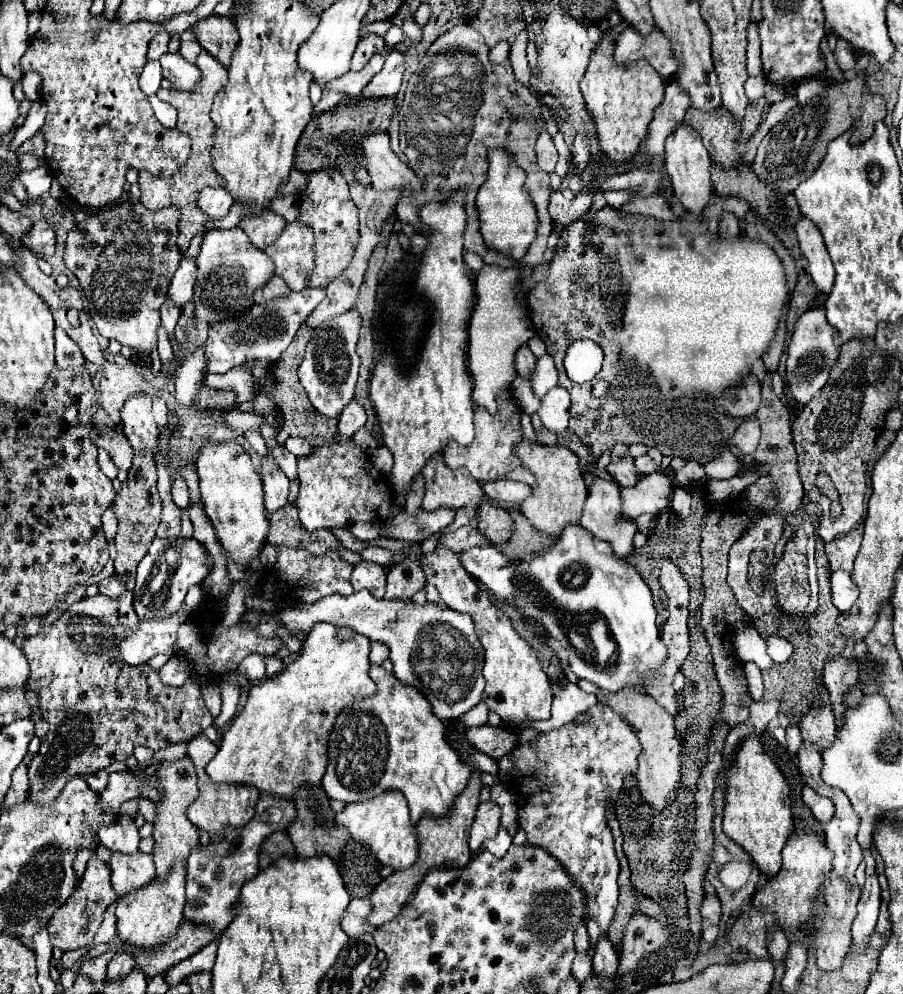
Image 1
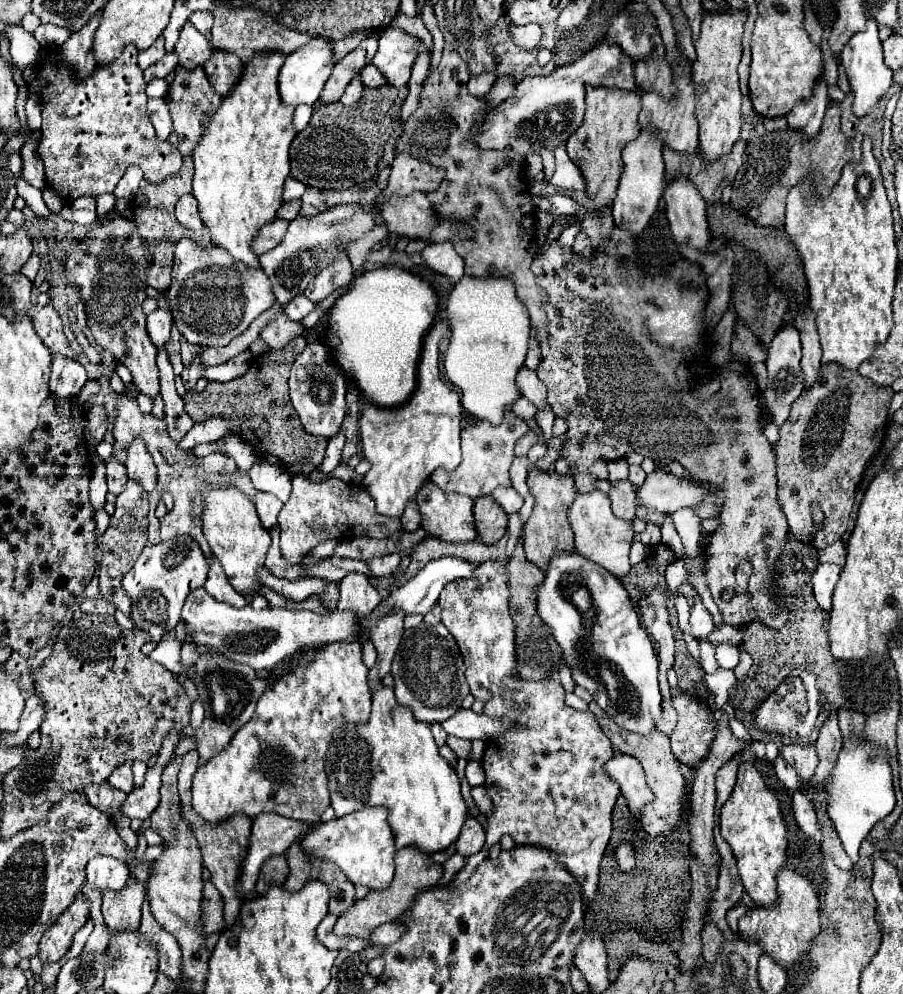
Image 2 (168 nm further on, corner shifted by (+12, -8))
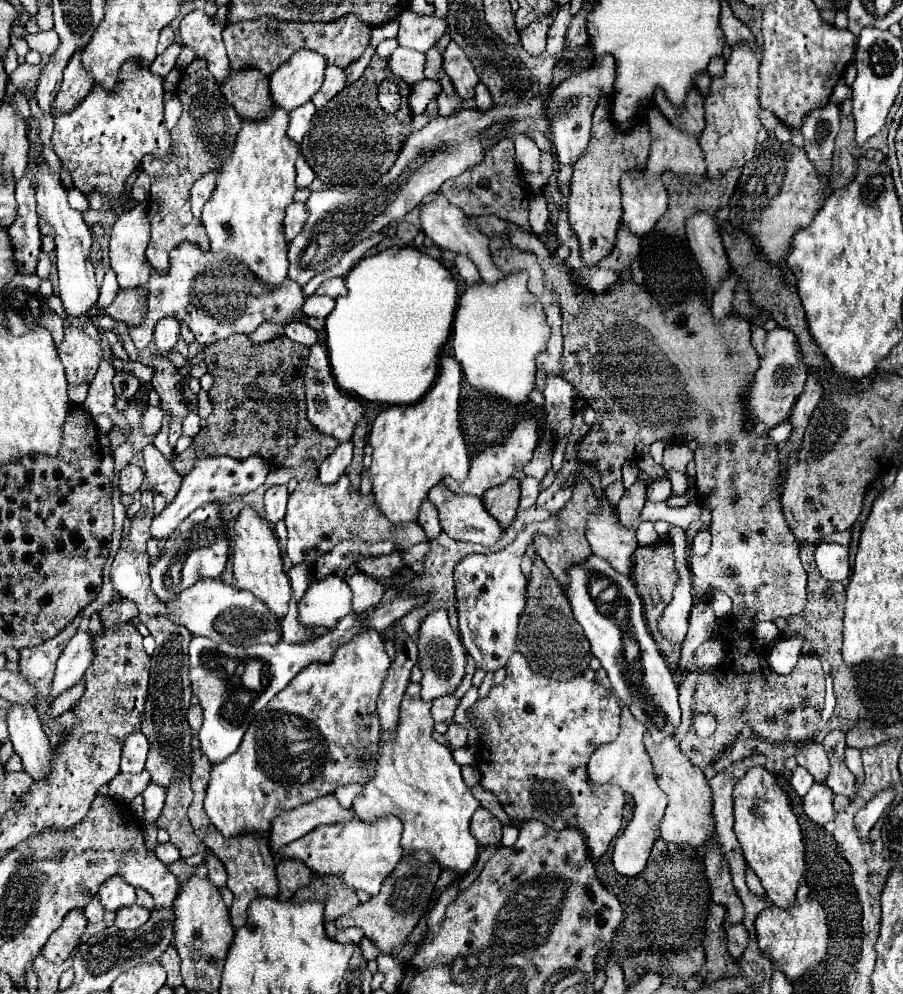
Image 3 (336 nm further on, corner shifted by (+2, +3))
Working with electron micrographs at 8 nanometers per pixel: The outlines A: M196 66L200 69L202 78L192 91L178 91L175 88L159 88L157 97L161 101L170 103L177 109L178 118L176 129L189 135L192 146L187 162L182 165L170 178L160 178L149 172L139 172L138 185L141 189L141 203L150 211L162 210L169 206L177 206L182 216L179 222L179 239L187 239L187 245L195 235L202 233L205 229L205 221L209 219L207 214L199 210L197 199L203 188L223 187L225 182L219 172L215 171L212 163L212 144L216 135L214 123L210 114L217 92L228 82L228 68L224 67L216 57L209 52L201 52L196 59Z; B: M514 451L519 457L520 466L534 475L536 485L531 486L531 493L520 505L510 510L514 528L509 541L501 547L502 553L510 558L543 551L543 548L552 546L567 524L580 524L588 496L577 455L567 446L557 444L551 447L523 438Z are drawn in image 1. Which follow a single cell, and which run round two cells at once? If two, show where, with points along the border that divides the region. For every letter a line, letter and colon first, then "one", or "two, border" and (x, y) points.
A: one
B: two, border (516, 508), (543, 535), (553, 539)

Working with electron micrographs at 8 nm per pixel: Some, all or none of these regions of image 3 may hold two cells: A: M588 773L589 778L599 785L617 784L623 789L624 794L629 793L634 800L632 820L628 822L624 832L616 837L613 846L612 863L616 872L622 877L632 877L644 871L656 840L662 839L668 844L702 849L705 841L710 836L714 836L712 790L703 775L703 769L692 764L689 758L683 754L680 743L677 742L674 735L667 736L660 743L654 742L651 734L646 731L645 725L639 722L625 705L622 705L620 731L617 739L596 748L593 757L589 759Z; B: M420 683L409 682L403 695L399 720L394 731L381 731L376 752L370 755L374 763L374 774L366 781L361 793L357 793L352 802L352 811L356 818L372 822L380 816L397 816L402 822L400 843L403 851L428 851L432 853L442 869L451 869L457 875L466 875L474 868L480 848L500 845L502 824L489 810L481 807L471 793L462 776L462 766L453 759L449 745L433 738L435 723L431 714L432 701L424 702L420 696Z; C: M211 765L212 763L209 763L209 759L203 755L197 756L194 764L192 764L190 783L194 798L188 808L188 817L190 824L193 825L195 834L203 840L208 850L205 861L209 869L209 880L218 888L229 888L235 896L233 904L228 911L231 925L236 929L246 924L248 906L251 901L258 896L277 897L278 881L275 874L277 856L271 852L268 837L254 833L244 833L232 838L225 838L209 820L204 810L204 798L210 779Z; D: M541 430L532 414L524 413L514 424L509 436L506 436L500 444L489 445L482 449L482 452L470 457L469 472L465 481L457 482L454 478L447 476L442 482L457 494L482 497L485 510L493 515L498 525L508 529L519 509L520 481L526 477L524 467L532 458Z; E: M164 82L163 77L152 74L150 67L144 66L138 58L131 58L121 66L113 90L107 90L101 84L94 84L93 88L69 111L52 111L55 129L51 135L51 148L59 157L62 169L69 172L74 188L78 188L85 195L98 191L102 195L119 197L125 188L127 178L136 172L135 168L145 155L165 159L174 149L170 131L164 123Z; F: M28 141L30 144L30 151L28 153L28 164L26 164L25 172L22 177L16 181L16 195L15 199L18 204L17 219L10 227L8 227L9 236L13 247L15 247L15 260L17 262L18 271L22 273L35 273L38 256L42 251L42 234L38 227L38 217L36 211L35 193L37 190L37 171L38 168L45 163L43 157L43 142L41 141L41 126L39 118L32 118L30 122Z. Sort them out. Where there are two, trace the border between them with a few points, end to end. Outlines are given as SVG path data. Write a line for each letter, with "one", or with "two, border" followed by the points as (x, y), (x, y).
A: two, border (646, 731), (642, 737), (644, 748), (656, 784), (667, 797), (657, 826), (659, 838)
B: two, border (480, 807), (472, 814), (469, 822), (469, 831), (475, 838), (479, 848)
C: two, border (208, 852), (211, 852), (222, 864), (227, 874), (226, 886)
D: two, border (519, 481), (515, 478), (510, 478), (502, 483), (493, 485), (482, 497)
E: one
F: one

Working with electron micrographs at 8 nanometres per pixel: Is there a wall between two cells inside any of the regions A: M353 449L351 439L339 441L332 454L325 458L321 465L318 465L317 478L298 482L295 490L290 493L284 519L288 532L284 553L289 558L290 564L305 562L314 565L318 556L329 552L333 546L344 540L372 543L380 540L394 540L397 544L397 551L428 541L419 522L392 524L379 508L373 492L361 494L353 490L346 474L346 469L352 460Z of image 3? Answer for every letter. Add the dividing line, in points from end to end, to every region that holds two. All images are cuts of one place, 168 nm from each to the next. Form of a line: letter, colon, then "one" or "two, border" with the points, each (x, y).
A: two, border (345, 473), (334, 482), (327, 484), (316, 478)

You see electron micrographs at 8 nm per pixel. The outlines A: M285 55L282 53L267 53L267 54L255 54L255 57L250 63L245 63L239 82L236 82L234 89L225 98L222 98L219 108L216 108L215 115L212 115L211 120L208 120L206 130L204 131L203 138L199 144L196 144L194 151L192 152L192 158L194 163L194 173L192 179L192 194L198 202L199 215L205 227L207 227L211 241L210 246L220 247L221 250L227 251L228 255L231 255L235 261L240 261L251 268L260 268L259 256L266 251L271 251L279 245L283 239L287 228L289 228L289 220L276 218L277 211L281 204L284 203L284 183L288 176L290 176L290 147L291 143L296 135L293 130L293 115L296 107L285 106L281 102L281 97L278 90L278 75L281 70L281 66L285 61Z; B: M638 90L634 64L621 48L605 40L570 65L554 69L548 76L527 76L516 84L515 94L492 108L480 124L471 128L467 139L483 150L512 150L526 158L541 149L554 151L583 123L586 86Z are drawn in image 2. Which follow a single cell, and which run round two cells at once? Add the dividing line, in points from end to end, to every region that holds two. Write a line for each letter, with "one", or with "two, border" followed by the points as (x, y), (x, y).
A: two, border (276, 218), (267, 222), (257, 232), (251, 242), (251, 247), (259, 255)
B: one

